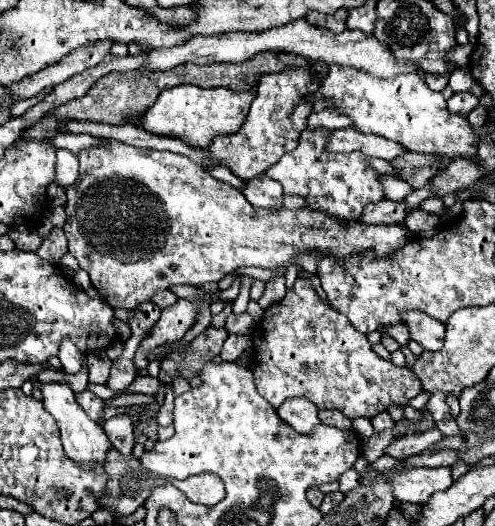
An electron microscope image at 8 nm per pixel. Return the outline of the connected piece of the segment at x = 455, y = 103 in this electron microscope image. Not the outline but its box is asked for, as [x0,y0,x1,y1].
[447,92,479,116]

